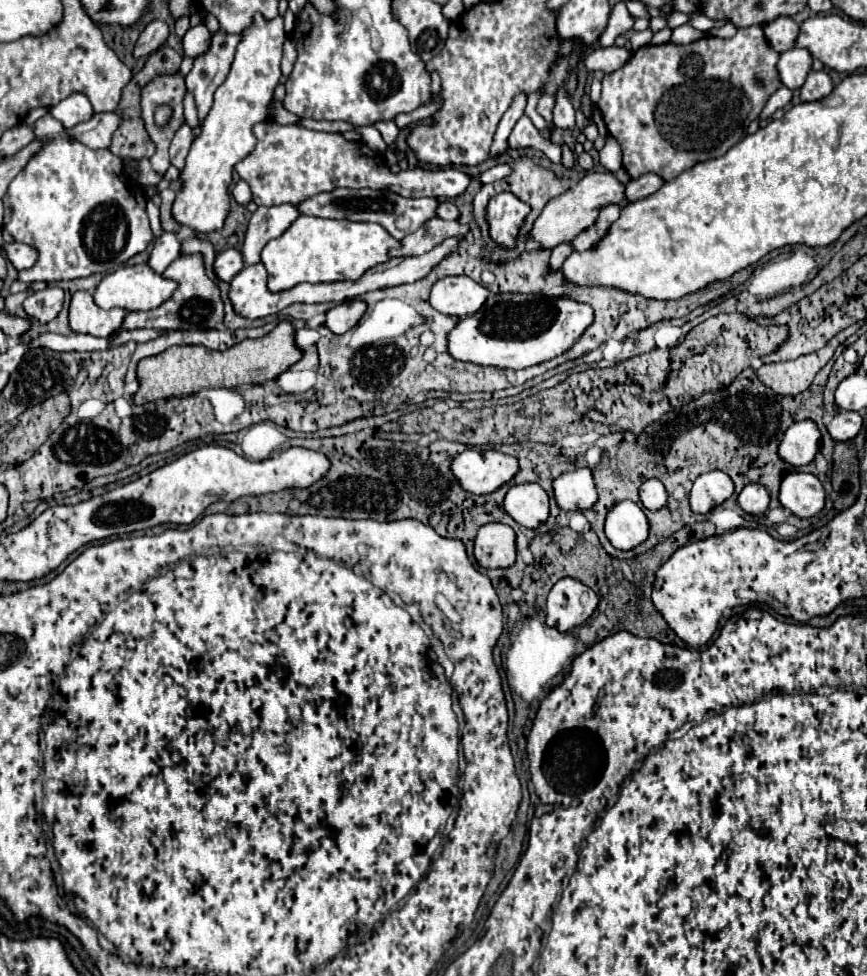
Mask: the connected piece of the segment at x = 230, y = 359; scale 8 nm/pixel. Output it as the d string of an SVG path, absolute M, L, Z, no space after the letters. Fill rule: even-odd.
M281 321L271 333L259 339L243 339L241 343L229 347L227 351L209 351L203 345L183 345L183 347L169 347L167 351L155 355L155 357L145 357L139 361L137 367L137 377L139 377L139 391L135 393L133 401L135 405L145 405L151 401L157 401L161 397L181 397L181 395L193 395L201 391L203 387L207 389L219 389L219 387L239 387L245 383L265 383L271 379L277 379L283 371L287 371L291 365L295 365L303 357L301 349L295 345L295 329L291 321Z

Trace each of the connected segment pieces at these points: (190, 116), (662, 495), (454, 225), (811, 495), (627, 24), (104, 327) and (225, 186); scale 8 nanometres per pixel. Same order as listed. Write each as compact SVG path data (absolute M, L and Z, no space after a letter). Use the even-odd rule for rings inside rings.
M187 93L185 97L185 123L195 129L199 125L199 117L197 117L197 109L195 109L195 101L191 97L191 93Z
M647 479L643 485L641 485L641 501L647 509L655 511L655 509L661 509L665 503L667 503L667 491L663 487L663 483L659 479Z
M439 217L429 219L421 225L415 233L409 233L401 239L401 249L391 249L391 257L407 257L407 255L421 255L435 245L443 243L449 237L459 235L459 221L443 221Z
M795 471L783 479L779 501L793 515L809 519L825 507L825 491L815 475Z
M617 3L617 5L613 7L611 17L609 17L607 31L605 31L605 33L601 35L601 39L599 39L601 47L609 47L609 45L613 45L615 39L617 39L621 33L629 31L631 27L633 27L633 17L629 15L625 3Z
M77 291L71 297L69 305L69 325L75 333L85 333L93 337L111 335L125 319L127 311L123 309L101 309L95 305L89 291Z
M255 17L253 25L243 31L243 41L237 45L235 61L225 83L215 91L213 107L201 121L201 133L193 139L185 157L179 181L181 189L171 205L173 219L195 233L213 233L223 229L229 213L229 185L233 181L233 167L255 149L253 125L267 119L267 107L273 89L281 79L281 51L285 31L283 19L275 17L265 21Z

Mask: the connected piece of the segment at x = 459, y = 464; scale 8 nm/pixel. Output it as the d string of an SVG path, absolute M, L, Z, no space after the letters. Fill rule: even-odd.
M465 449L453 459L451 471L465 491L473 495L489 495L519 473L519 463L515 457L493 449Z

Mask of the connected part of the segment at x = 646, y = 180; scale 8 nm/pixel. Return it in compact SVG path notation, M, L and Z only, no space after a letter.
M647 173L647 175L641 175L639 179L633 179L625 185L625 197L627 201L637 201L637 199L643 199L651 193L655 193L665 181L653 173Z

